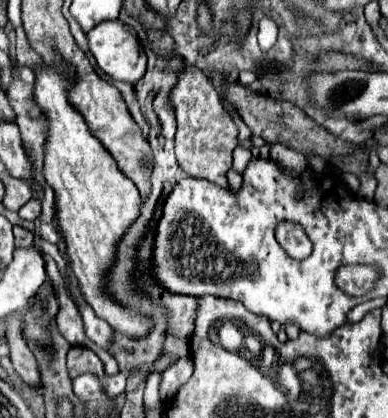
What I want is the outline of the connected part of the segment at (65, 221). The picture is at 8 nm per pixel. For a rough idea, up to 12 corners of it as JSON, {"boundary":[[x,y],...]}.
{"boundary":[[35,68],[43,176],[81,296],[115,332],[153,320],[107,290],[137,186],[69,104],[77,72]]}

